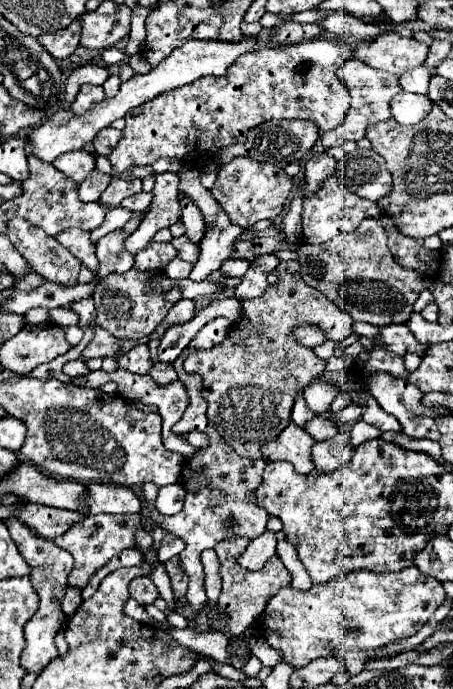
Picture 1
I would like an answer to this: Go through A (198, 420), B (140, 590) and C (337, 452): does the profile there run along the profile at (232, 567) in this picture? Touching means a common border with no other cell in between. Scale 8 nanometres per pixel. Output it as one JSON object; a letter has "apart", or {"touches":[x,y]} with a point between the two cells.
{"A":{"touches":[230,537]},"B":"apart","C":"apart"}

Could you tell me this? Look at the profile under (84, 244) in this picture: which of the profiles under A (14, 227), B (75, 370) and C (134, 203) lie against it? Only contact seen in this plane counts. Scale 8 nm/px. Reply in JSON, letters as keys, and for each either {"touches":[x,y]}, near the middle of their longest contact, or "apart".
{"A":{"touches":[68,250]},"B":"apart","C":"apart"}

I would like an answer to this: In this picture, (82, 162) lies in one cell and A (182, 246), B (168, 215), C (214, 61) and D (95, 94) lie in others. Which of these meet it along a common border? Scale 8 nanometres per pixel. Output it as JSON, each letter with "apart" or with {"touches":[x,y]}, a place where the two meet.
{"A":"apart","B":"apart","C":{"touches":[65,152]},"D":"apart"}

